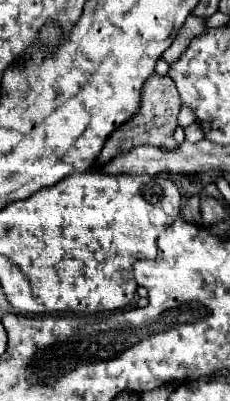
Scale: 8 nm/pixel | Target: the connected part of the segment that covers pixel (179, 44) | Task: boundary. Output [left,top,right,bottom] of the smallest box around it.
[163,16,207,64]

